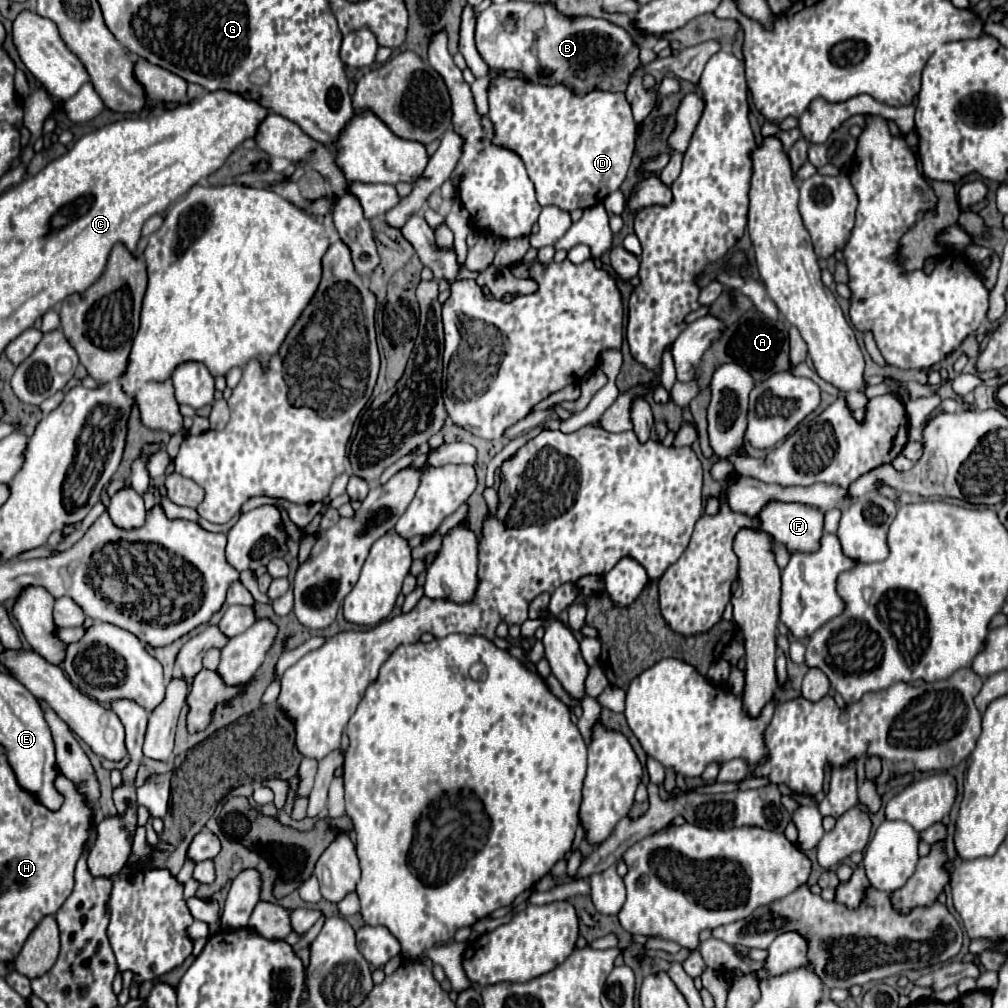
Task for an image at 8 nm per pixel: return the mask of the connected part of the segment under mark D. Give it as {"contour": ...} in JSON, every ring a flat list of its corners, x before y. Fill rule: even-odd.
{"contour":[[496,77,494,81,498,81,498,89,488,95,488,117,494,125,492,143,514,151,524,161,528,177,536,187,538,203,542,207,554,205,562,211,588,209,602,203,608,193,616,191,622,185,630,167,636,139,636,121,632,117,632,109,624,93,594,89,586,95,576,95,570,87,562,83,550,87,506,77]]}

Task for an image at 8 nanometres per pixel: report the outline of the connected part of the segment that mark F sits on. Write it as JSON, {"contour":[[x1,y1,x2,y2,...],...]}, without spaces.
{"contour":[[768,501,760,511,760,523,766,533,774,537,774,541,788,547,792,553,794,549,818,549,818,537,822,537,824,517,816,507,802,505,802,503,782,503,782,501]]}

